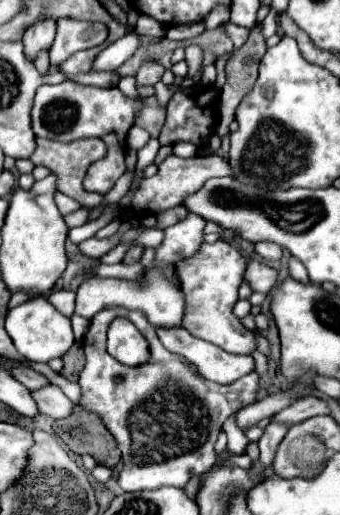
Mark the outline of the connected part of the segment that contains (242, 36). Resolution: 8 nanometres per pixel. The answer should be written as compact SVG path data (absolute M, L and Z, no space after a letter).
M232 22L226 24L226 32L228 32L228 36L234 40L234 48L240 48L240 46L248 40L248 34L250 34L250 30L240 28L240 26L232 24Z

